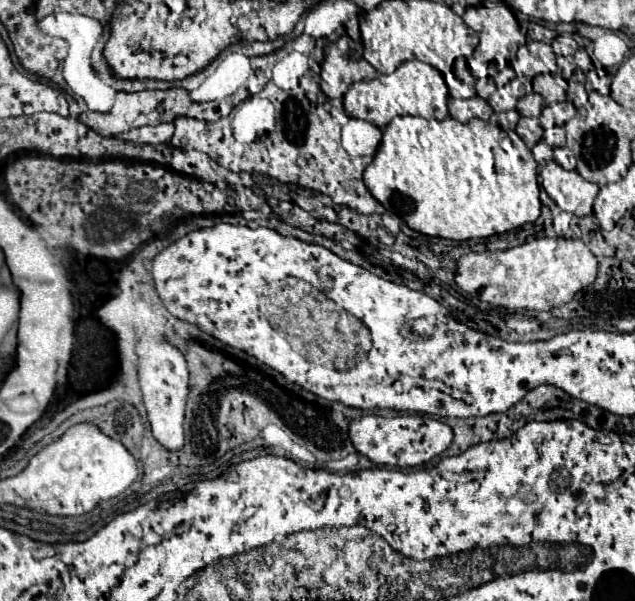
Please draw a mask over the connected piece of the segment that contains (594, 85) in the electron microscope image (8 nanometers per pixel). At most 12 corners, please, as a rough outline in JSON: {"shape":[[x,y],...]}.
{"shape":[[595,69],[586,74],[585,88],[608,95],[610,90],[607,84],[601,88],[599,74]]}

